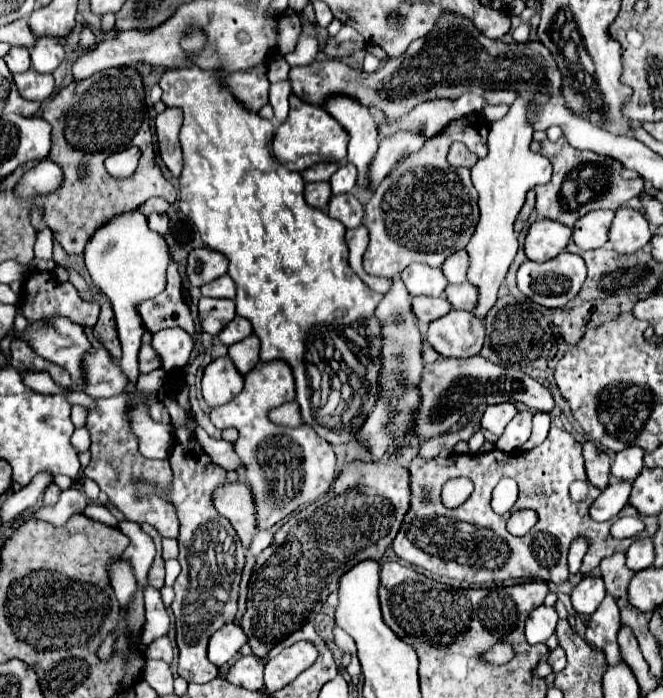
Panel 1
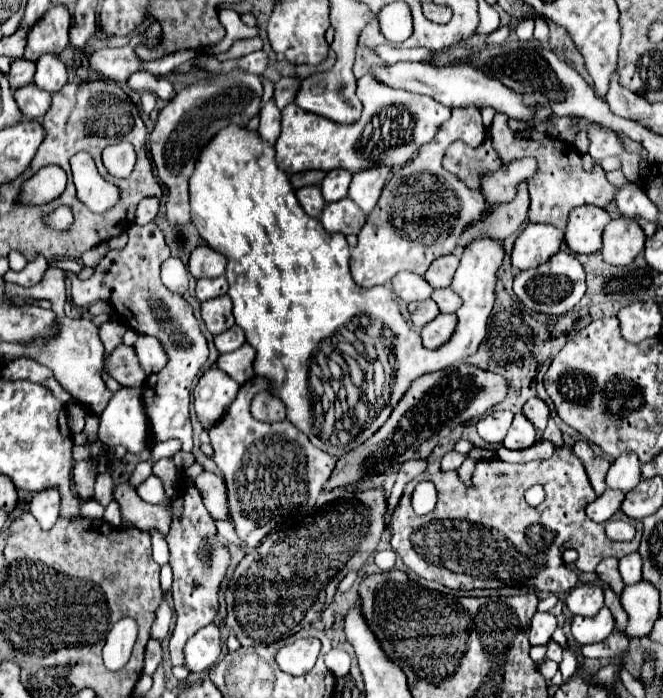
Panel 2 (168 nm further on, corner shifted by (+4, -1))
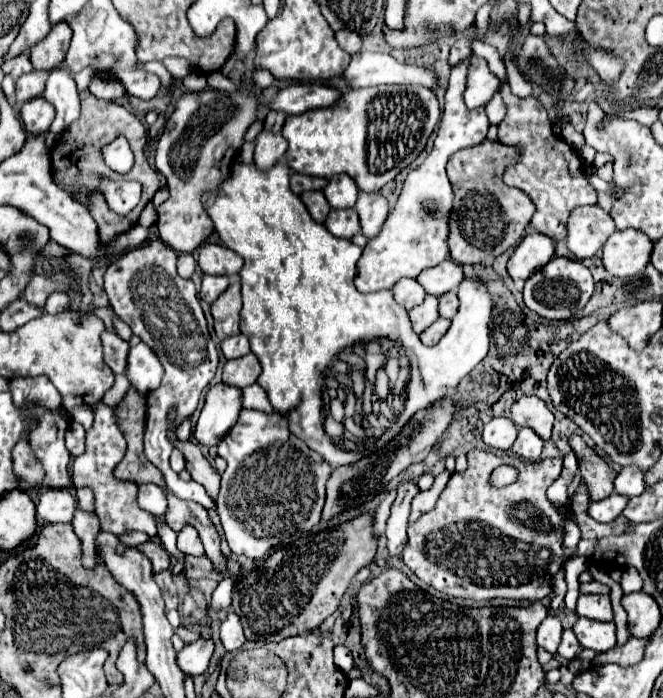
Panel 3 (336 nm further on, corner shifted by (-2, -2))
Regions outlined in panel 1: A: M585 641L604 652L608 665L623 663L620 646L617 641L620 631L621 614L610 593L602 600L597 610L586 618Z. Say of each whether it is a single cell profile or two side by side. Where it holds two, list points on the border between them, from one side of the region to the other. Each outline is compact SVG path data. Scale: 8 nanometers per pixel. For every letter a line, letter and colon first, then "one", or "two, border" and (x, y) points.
A: one

